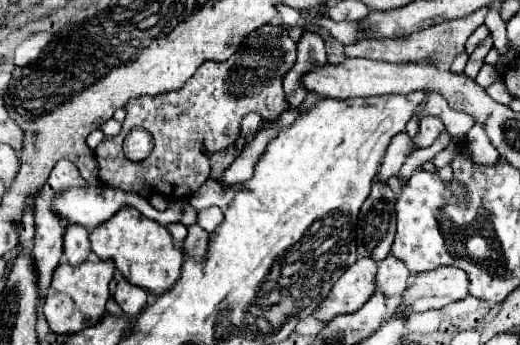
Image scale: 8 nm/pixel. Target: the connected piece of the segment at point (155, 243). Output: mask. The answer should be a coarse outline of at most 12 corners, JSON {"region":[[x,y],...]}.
{"region":[[122,207],[90,247],[136,287],[168,291],[182,251],[166,227]]}

